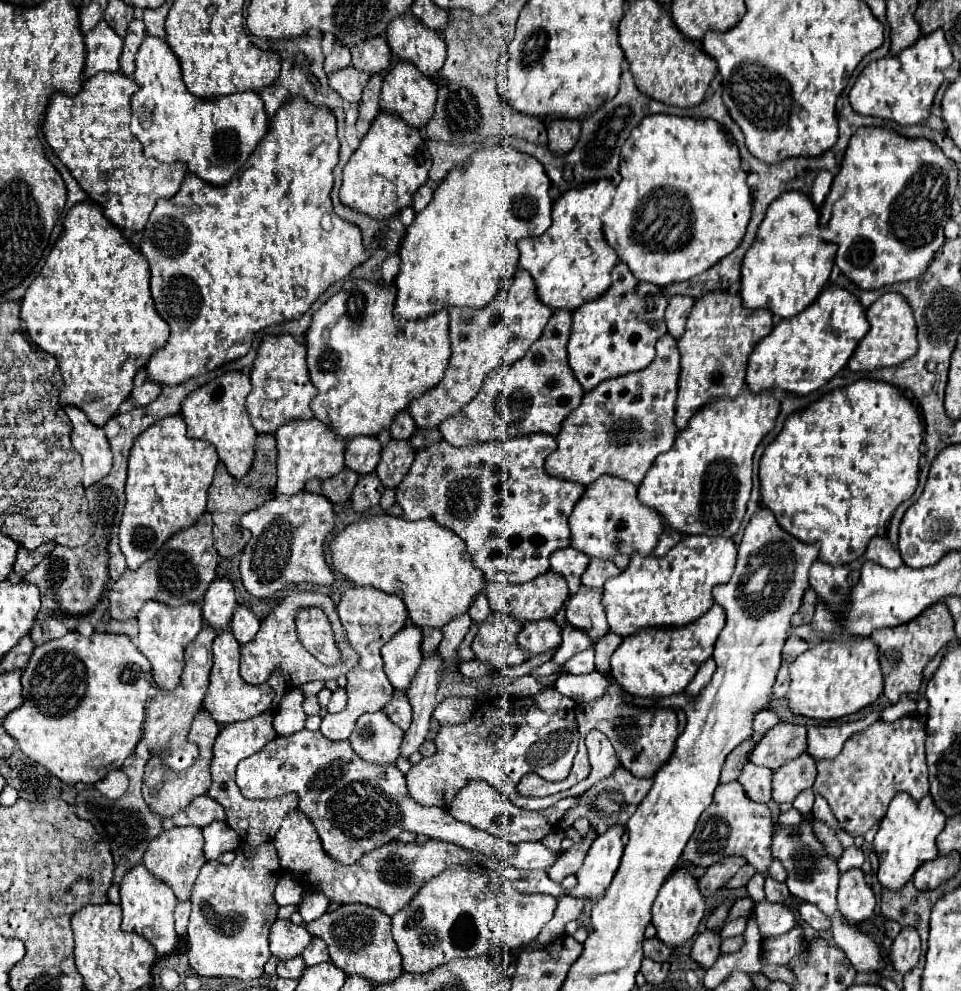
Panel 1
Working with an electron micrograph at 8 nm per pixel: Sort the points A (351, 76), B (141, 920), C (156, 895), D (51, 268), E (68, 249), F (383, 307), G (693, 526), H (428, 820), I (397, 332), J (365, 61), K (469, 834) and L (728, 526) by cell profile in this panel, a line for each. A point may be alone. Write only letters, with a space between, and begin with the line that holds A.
A
B C
D E
F I
G L
H K
J

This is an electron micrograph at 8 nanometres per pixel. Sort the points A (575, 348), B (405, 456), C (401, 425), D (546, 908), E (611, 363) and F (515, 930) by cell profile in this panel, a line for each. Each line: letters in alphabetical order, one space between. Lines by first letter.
A E
B
C
D F

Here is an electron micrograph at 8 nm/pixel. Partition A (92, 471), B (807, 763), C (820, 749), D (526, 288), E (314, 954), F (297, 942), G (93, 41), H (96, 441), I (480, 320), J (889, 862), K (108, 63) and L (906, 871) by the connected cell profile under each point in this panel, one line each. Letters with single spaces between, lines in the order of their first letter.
A H
B
C
D I
E
F
G K
J L

